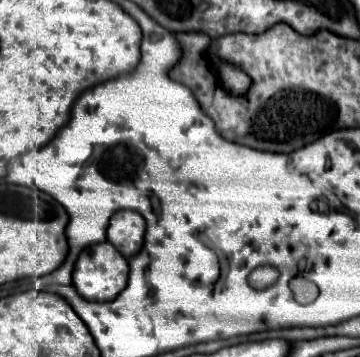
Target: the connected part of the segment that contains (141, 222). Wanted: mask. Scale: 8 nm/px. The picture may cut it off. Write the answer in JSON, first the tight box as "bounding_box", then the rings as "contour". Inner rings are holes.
{"bounding_box":[108,210,146,258],"contour":[[[118,210],[110,218],[108,226],[108,242],[112,242],[124,258],[134,256],[144,242],[146,220],[134,210]]]}

